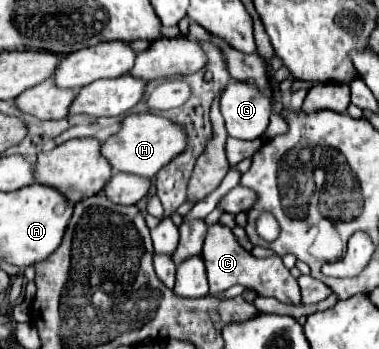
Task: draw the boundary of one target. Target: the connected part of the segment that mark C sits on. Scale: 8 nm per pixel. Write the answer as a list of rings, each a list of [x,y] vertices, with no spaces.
[[[220,222],[210,226],[206,240],[204,240],[202,256],[204,256],[204,262],[206,262],[210,294],[218,294],[218,292],[228,290],[234,284],[242,284],[244,288],[254,290],[260,296],[272,296],[272,298],[276,298],[284,304],[298,304],[300,302],[298,280],[286,270],[286,266],[282,264],[282,258],[278,258],[278,256],[274,256],[274,258],[254,258],[252,252],[244,250],[238,244],[232,230],[228,226],[222,226]]]

